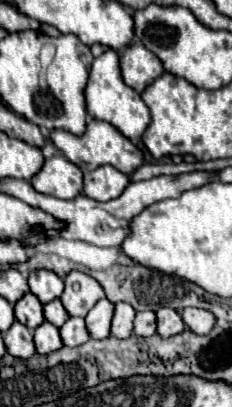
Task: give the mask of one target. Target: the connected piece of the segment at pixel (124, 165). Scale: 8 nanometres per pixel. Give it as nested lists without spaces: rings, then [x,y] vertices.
[[[90,118],[88,120],[88,128],[82,136],[74,136],[70,132],[64,132],[64,130],[52,130],[50,132],[50,138],[54,142],[54,146],[58,150],[64,152],[64,156],[76,164],[82,172],[92,172],[96,170],[98,166],[104,166],[104,164],[110,164],[114,166],[116,170],[124,172],[124,174],[132,174],[136,168],[140,168],[144,164],[144,154],[138,146],[134,146],[122,132],[118,132],[112,124],[108,122],[102,122],[102,120],[94,120]]]

